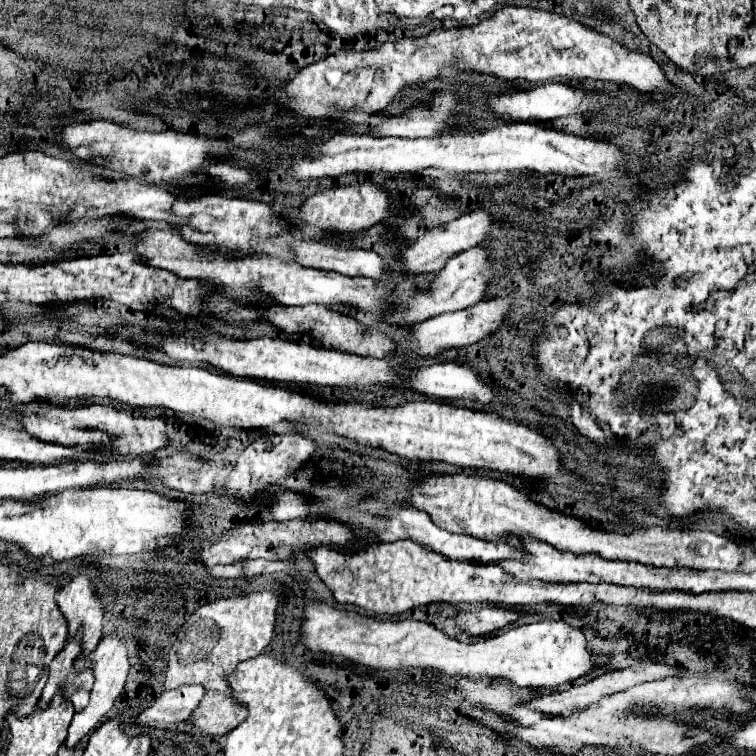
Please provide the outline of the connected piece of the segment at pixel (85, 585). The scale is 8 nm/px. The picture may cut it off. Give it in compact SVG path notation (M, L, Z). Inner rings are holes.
M86 573L78 575L56 595L56 605L68 623L68 639L70 643L76 633L82 629L82 653L80 657L88 657L100 637L102 637L102 619L104 619L104 603L96 597L94 585Z

